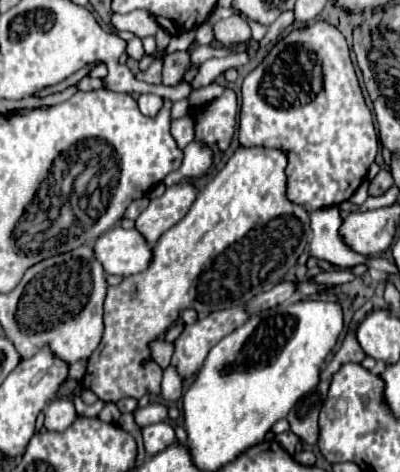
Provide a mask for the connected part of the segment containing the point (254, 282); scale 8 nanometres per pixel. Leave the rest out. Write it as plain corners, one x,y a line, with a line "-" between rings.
239,147
231,159
227,161
227,165
207,183
207,187
197,195
195,203
191,205
189,213
175,225
171,227
169,231
165,231
159,239
159,243
153,247
153,263
149,265
147,271
143,273
137,273
137,275
131,275
131,277
125,277
119,285
115,287
109,287
107,289
107,299
105,299
105,333
103,333
103,341
101,345
97,347
97,351
93,351
93,355
89,357
89,367
87,367
87,373
83,377
83,387
85,389
91,389
99,399
105,399
105,401
119,401
123,397
135,397
135,399
141,399
145,395
145,391
151,391
153,395
159,395
161,391
161,375
163,371
159,369
159,365
155,365
155,361
151,359
151,353
149,353
149,341
151,339
157,339
161,337
179,317
179,313
187,307
193,307
199,315
207,315
211,311
217,311
217,309
229,309
229,307
239,307
239,305
245,305
249,303
249,299
253,299
253,295
259,295
265,287
265,285
277,285
295,265
297,265
297,259
301,257
301,253
305,251
305,247
309,245
309,213
305,211
305,207
293,203
287,195
285,195
285,187
287,187
287,179
285,179
285,167
287,167
287,155
285,151
281,149
269,149
269,147

